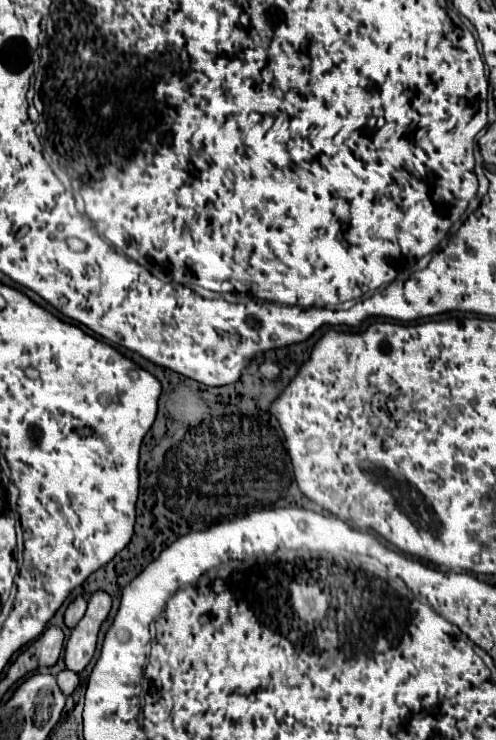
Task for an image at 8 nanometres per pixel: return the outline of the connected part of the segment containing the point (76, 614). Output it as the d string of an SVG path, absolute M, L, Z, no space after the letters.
M76 596L66 608L66 616L64 616L66 626L76 626L76 622L84 616L84 612L86 612L86 598L84 596Z

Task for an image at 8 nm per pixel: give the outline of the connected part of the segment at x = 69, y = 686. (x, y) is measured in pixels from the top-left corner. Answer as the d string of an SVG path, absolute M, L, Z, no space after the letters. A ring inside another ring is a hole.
M64 668L56 678L58 678L58 686L62 688L62 692L64 692L66 696L70 696L70 694L74 692L74 688L78 686L78 682L80 682L78 674L76 674L74 670L68 670L68 668Z

